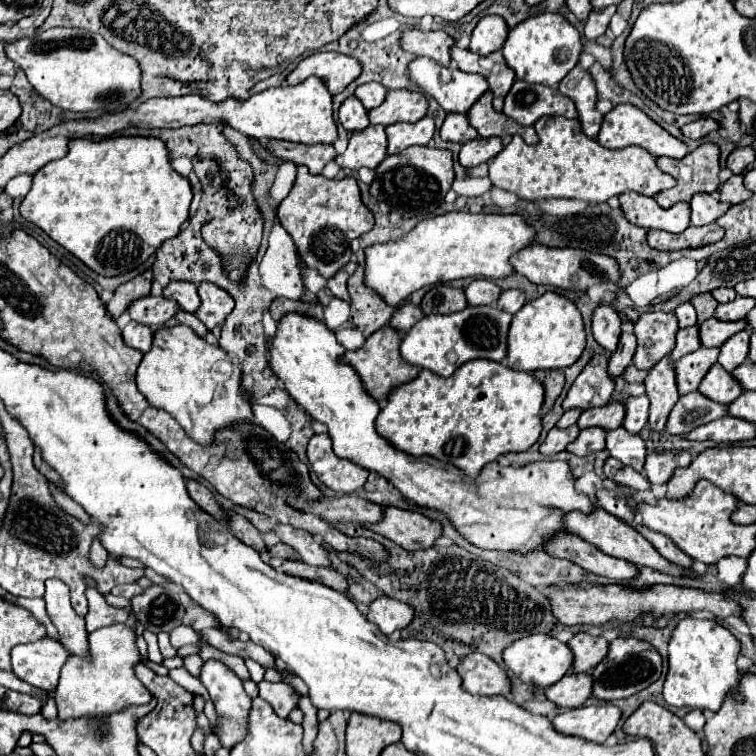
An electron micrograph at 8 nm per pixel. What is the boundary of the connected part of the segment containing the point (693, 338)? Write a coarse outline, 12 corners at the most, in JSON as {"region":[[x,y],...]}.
{"region":[[697,324],[677,332],[677,346],[671,358],[699,350]]}

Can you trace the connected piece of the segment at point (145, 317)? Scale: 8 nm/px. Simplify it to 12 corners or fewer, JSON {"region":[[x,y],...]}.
{"region":[[145,296],[127,312],[135,322],[161,328],[179,310],[169,298]]}

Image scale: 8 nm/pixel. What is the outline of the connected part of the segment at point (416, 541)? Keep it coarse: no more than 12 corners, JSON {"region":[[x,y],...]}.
{"region":[[387,506],[365,528],[405,550],[435,546],[443,530],[421,512]]}

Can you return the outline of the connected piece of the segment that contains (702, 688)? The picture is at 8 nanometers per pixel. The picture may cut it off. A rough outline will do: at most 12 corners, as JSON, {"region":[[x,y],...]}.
{"region":[[715,620],[671,632],[663,698],[717,712],[739,642]]}

